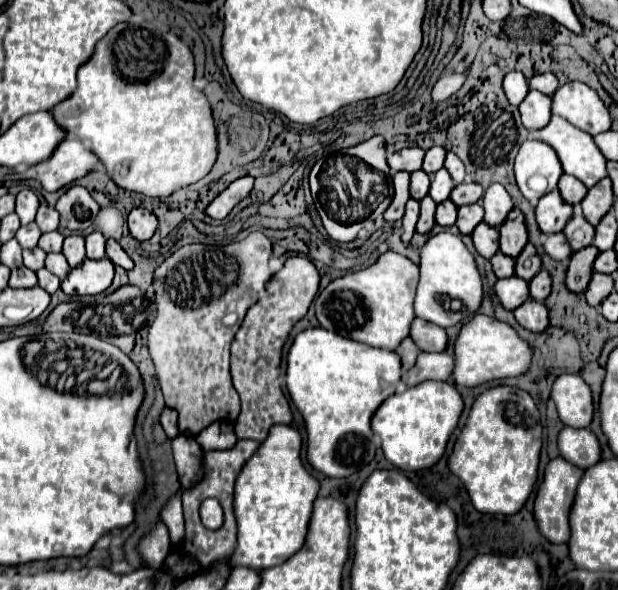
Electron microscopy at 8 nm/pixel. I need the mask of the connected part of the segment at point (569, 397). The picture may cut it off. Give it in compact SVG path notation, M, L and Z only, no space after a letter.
M561 374L551 386L551 400L565 426L587 428L593 418L591 388L577 374Z

